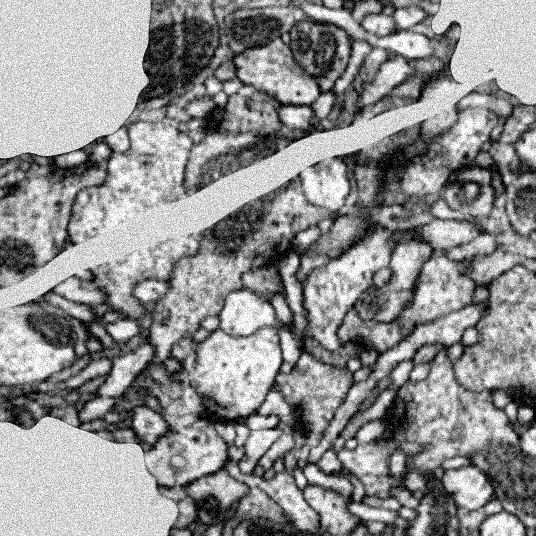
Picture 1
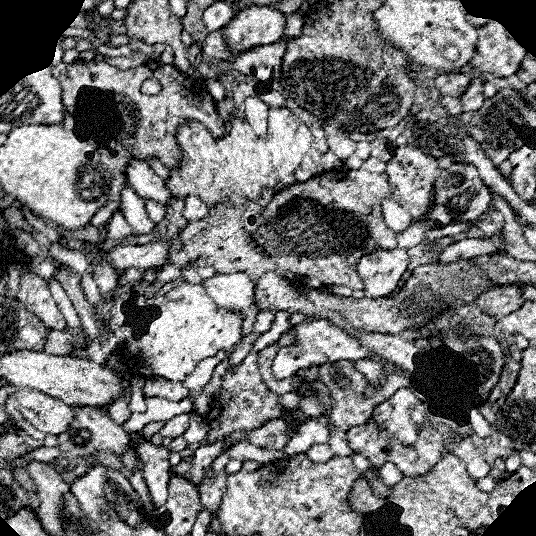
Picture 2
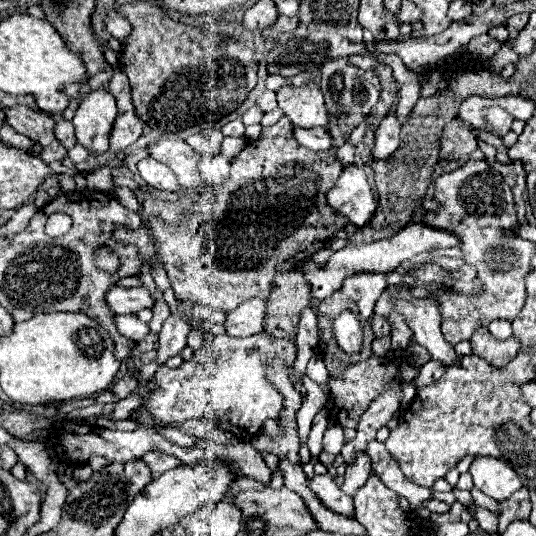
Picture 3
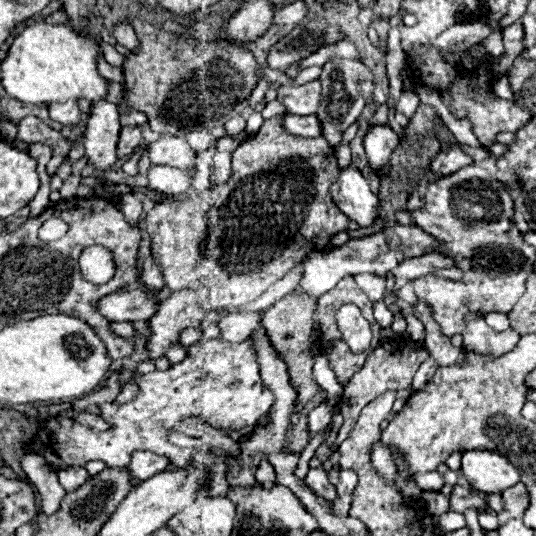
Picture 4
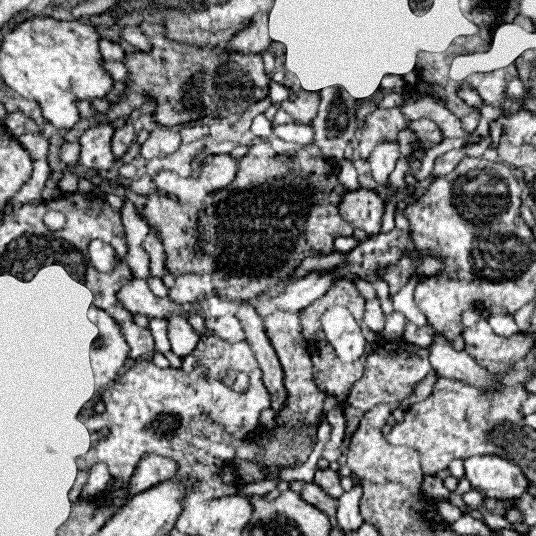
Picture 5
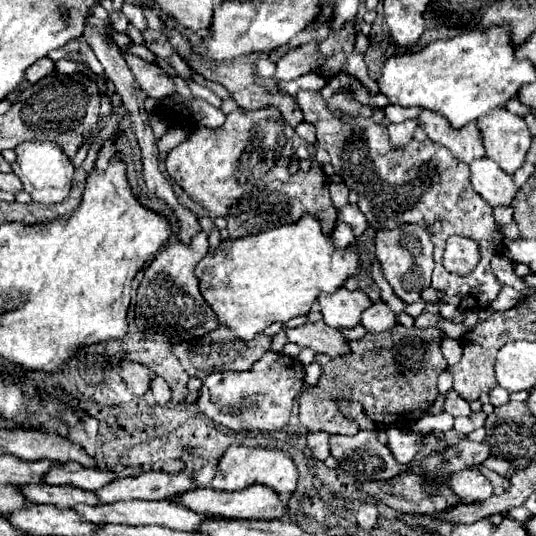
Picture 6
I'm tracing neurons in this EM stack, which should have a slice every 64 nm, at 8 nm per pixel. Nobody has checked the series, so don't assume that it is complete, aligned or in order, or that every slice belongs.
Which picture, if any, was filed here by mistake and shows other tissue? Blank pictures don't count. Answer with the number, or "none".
6

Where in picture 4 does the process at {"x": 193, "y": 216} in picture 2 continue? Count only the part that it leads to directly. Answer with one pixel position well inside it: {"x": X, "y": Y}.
{"x": 151, "y": 273}

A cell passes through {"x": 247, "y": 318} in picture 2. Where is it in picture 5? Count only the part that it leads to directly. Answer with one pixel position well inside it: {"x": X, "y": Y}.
{"x": 228, "y": 328}

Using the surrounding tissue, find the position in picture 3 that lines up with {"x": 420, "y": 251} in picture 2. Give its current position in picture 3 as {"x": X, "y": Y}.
{"x": 364, "y": 149}

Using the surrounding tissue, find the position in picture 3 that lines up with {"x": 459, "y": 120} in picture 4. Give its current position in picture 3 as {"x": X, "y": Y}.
{"x": 463, "y": 113}

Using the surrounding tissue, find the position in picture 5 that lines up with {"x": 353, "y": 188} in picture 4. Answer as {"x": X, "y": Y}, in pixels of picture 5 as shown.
{"x": 357, "y": 194}

